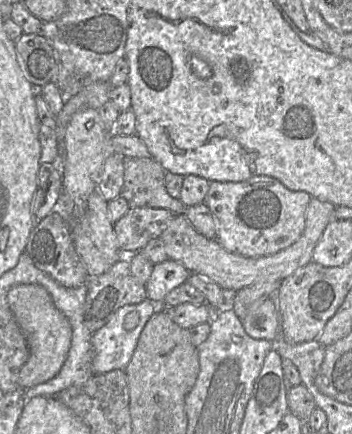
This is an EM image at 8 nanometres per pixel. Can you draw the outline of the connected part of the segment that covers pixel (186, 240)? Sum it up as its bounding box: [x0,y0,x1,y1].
[160,198,336,291]

